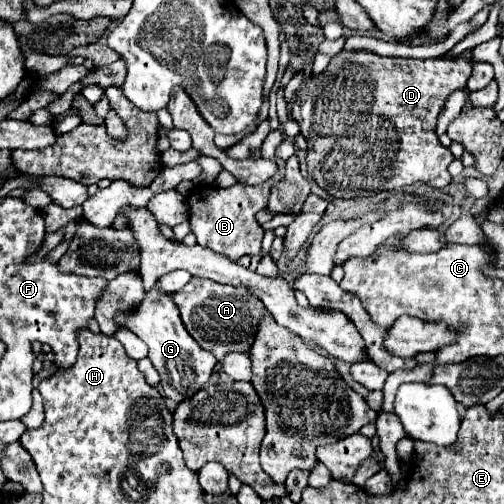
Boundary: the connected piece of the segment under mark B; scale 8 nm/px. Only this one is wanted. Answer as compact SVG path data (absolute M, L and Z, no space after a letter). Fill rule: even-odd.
M277 158L277 164L279 164L277 176L257 186L249 186L241 182L237 182L231 188L217 188L211 184L197 186L189 194L189 208L191 208L189 224L191 224L191 232L197 236L197 244L209 246L213 252L223 254L231 260L239 260L245 254L249 256L259 254L263 242L263 228L255 220L255 214L265 210L265 202L269 202L273 184L277 184L281 180L281 174L285 174L285 160Z

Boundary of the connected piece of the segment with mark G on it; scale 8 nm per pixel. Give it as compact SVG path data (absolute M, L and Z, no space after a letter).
M157 282L149 292L145 292L145 298L139 306L135 306L129 312L115 314L115 322L119 326L125 326L131 332L135 332L149 346L149 360L153 362L155 370L161 376L161 390L163 390L165 398L179 404L185 398L191 398L209 380L209 376L217 364L217 358L213 354L209 354L207 350L203 350L193 340L193 336L189 336L189 332L185 330L185 326L181 322L177 304L173 302L173 294L161 292Z

